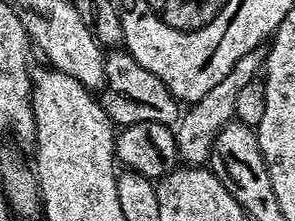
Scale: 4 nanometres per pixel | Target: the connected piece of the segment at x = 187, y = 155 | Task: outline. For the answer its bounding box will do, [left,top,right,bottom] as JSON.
[174,47,266,167]

